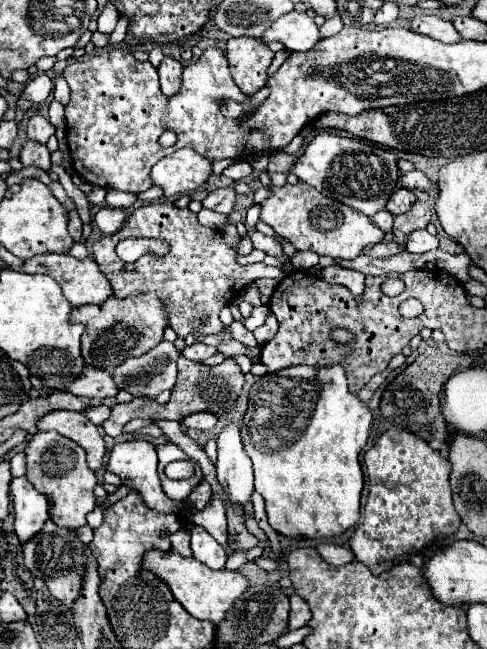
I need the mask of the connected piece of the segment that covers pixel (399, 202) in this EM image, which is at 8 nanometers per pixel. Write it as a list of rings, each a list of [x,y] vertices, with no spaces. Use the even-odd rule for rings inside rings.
[[[398,189],[398,191],[390,197],[386,209],[388,209],[392,215],[402,215],[402,213],[406,213],[406,211],[414,205],[414,201],[416,201],[416,193],[414,193],[414,191],[410,191],[410,189]]]

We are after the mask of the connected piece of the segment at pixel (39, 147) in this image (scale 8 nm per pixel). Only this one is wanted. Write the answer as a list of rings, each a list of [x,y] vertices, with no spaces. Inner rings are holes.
[[[26,141],[26,145],[20,151],[22,165],[36,165],[44,171],[50,169],[50,151],[44,143],[38,141]]]

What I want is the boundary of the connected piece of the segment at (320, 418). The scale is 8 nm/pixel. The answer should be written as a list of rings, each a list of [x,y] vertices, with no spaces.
[[[330,365],[330,367],[286,367],[280,369],[276,373],[266,373],[262,377],[256,377],[254,385],[248,391],[248,409],[246,415],[242,419],[242,441],[244,441],[244,449],[248,453],[248,457],[254,463],[254,485],[256,491],[264,497],[266,503],[266,515],[268,515],[268,523],[282,535],[304,535],[310,539],[318,539],[318,537],[334,537],[334,535],[342,535],[348,527],[352,527],[358,517],[360,517],[360,493],[362,493],[362,485],[364,485],[364,477],[362,477],[362,469],[360,469],[360,451],[368,441],[368,433],[372,427],[374,415],[372,411],[366,407],[364,401],[360,401],[360,397],[356,393],[352,393],[348,389],[348,381],[346,381],[346,371],[342,365]]]

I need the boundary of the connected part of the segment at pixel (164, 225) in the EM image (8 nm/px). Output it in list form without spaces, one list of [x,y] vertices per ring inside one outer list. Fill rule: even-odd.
[[[170,201],[152,203],[136,209],[120,231],[94,241],[92,253],[100,269],[108,275],[116,297],[128,297],[130,293],[138,293],[138,291],[156,291],[168,309],[170,327],[182,339],[192,331],[198,331],[202,335],[218,333],[224,327],[220,321],[220,309],[228,305],[232,297],[238,297],[244,287],[248,287],[250,283],[262,277],[272,277],[272,279],[284,277],[282,269],[270,267],[266,263],[240,265],[236,261],[238,257],[236,249],[232,249],[224,241],[220,231],[200,225],[196,213],[192,213],[190,209],[178,209]],[[126,237],[160,239],[170,245],[170,251],[162,257],[148,253],[142,255],[136,263],[124,263],[118,259],[114,249],[116,243]],[[202,317],[206,317],[208,321],[202,323],[200,321]]]

